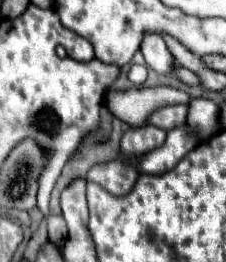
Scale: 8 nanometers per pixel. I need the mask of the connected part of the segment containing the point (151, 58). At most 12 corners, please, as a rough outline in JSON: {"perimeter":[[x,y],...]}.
{"perimeter":[[145,34],[141,52],[159,74],[175,74],[163,36]]}

